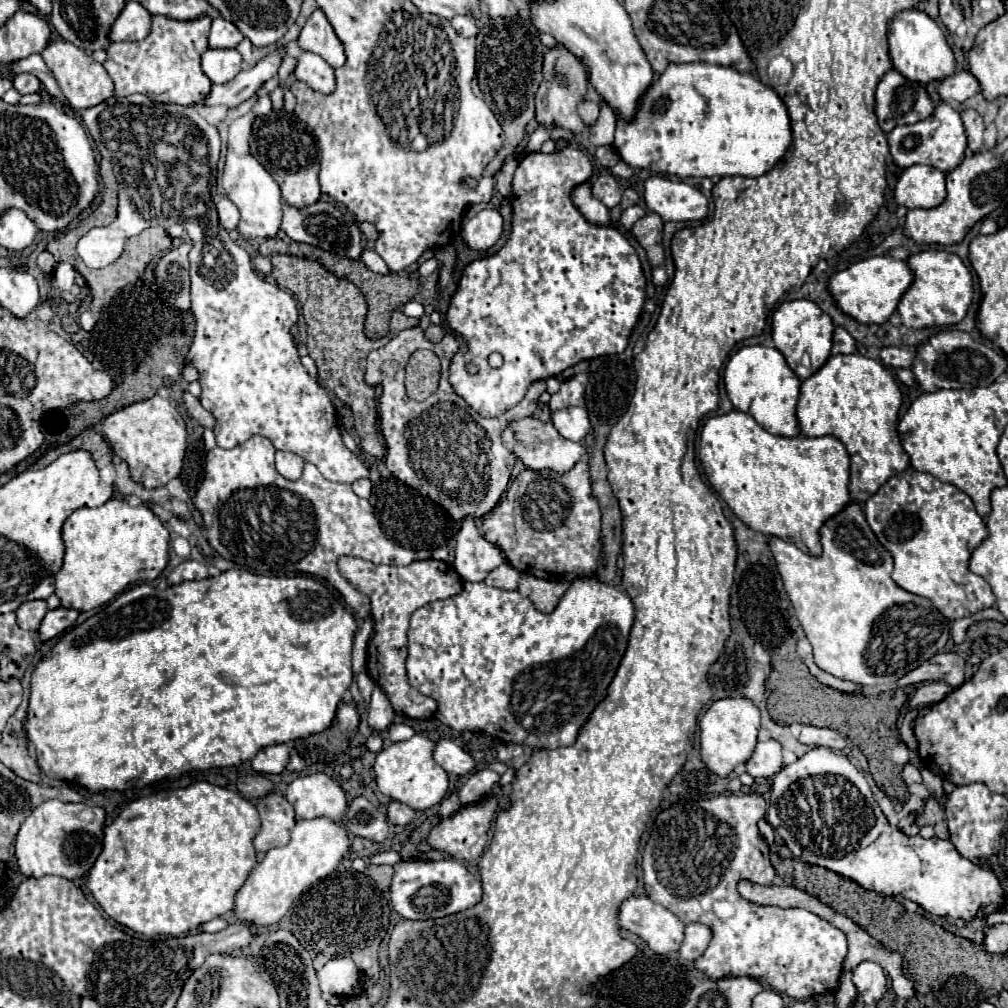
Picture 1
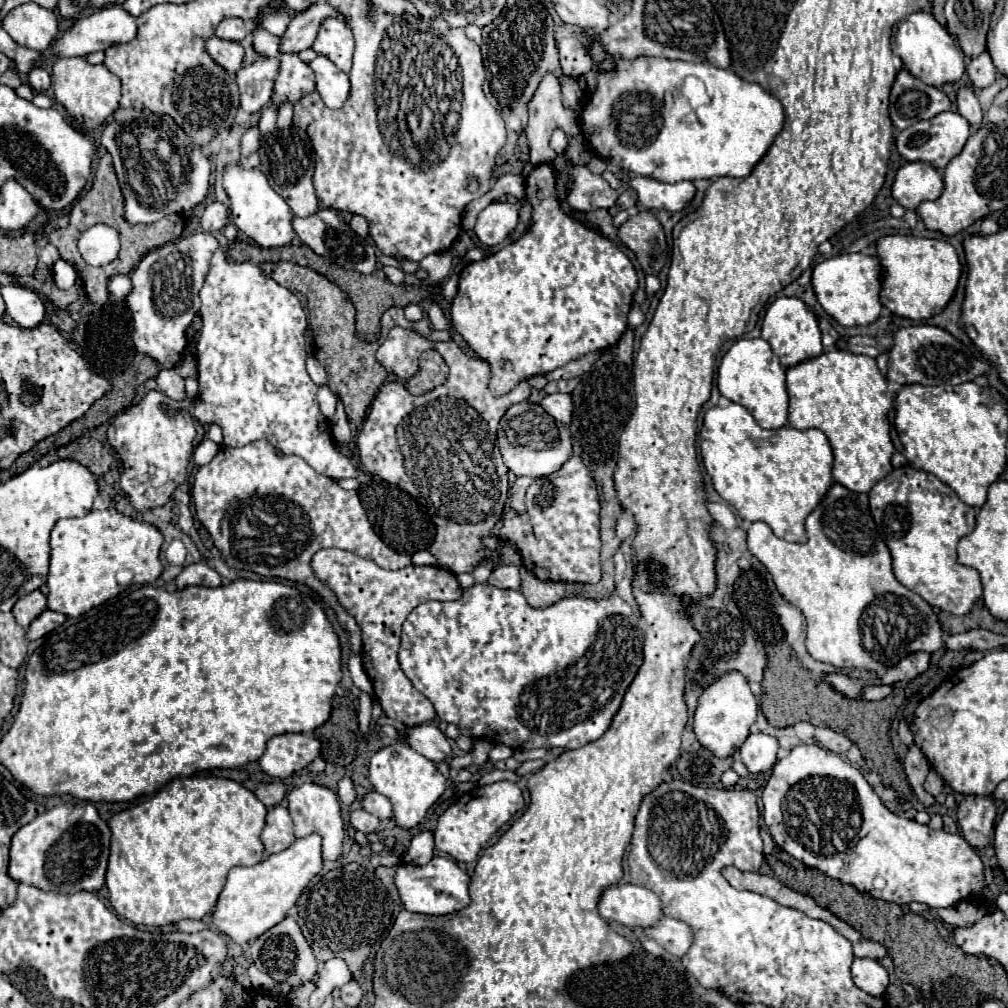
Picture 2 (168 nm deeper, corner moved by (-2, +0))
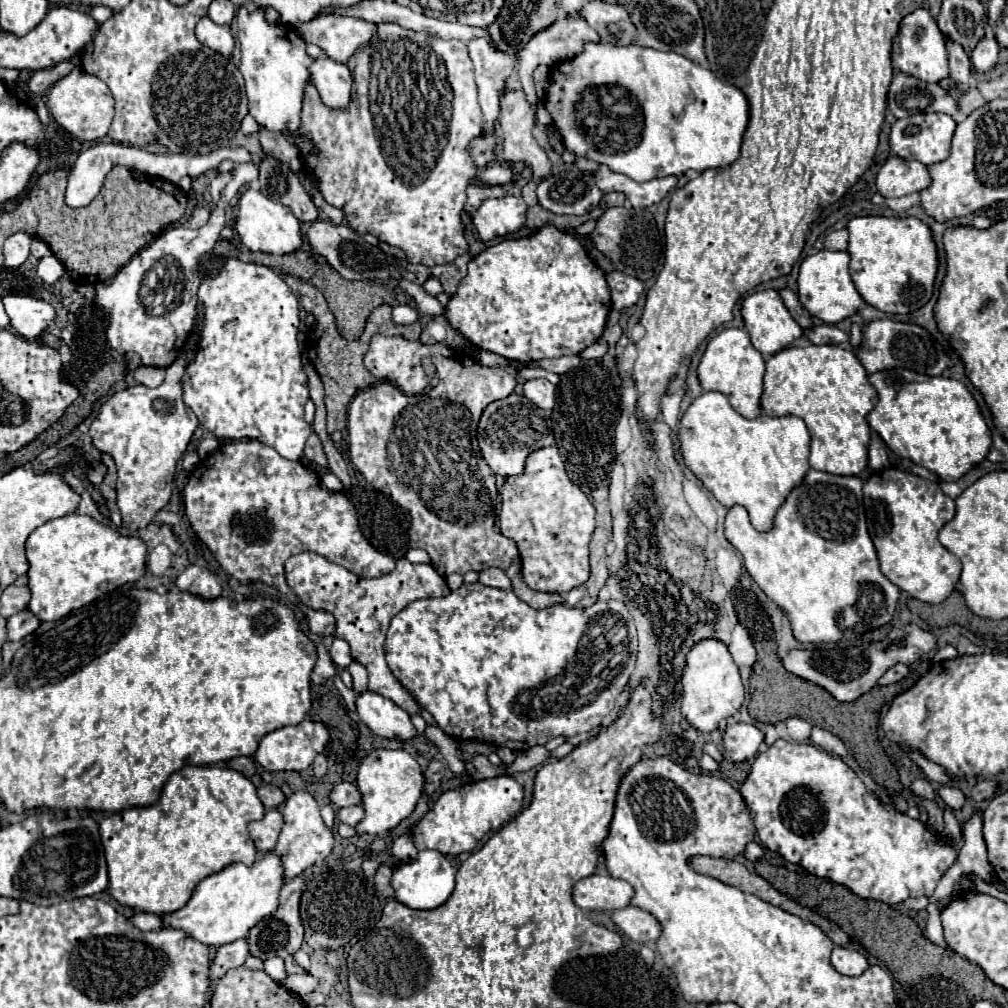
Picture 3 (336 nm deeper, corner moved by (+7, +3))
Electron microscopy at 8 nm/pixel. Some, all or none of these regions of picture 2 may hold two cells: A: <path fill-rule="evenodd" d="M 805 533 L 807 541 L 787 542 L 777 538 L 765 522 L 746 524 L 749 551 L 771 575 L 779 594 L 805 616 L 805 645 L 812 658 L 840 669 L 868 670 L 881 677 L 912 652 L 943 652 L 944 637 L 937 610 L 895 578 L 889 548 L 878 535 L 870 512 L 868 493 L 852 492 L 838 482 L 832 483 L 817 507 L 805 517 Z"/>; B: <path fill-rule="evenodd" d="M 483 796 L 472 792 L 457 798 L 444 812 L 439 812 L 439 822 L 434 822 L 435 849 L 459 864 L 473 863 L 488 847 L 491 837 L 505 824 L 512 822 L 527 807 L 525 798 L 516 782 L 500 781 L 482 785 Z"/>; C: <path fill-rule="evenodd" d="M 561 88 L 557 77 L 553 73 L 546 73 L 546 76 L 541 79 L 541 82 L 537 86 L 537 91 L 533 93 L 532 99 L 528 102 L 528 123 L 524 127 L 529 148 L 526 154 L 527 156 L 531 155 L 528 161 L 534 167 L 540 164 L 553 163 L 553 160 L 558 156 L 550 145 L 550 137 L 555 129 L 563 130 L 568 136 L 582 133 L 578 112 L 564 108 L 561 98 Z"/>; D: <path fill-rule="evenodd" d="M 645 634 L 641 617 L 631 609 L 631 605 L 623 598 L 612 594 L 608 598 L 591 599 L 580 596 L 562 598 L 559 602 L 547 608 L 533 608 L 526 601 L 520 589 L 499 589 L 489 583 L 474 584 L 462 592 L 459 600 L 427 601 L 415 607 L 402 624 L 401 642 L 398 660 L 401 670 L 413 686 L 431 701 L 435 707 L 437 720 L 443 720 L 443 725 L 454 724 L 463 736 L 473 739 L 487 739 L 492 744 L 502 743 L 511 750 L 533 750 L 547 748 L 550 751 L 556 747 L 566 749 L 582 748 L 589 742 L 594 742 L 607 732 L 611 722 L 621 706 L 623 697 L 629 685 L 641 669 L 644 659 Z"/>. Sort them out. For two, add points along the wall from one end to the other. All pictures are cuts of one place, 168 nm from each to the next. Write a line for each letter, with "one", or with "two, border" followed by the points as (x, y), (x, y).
A: one
B: one
C: one
D: one

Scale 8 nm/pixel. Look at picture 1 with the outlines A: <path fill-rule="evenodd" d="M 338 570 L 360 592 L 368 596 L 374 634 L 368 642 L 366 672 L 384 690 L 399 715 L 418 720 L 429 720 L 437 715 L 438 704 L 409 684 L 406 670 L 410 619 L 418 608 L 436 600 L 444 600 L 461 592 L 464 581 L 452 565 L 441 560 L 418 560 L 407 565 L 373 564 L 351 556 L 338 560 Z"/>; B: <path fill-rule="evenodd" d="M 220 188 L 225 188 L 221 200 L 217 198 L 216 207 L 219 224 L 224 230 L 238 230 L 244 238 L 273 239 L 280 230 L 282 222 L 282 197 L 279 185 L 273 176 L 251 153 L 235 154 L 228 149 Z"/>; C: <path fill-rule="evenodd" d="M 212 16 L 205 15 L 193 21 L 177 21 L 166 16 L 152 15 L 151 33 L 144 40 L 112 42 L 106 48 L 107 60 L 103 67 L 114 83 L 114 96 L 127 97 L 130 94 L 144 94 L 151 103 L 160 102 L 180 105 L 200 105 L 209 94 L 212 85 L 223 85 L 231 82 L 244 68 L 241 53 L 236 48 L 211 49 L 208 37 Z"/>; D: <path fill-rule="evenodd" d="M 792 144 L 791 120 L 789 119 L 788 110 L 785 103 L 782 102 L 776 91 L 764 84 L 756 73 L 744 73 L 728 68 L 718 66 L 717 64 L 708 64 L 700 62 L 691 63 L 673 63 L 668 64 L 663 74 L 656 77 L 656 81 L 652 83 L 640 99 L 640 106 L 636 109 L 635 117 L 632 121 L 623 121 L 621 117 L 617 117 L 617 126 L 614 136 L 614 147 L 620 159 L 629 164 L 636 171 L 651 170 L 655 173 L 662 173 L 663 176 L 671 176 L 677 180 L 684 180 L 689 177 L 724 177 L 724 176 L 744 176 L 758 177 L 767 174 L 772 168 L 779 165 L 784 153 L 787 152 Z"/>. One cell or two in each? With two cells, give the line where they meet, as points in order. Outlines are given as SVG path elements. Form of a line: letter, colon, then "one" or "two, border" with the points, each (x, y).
A: one
B: two, border (222, 194), (226, 196), (239, 212), (236, 229)
C: two, border (208, 47), (200, 55), (200, 68), (212, 84)
D: one

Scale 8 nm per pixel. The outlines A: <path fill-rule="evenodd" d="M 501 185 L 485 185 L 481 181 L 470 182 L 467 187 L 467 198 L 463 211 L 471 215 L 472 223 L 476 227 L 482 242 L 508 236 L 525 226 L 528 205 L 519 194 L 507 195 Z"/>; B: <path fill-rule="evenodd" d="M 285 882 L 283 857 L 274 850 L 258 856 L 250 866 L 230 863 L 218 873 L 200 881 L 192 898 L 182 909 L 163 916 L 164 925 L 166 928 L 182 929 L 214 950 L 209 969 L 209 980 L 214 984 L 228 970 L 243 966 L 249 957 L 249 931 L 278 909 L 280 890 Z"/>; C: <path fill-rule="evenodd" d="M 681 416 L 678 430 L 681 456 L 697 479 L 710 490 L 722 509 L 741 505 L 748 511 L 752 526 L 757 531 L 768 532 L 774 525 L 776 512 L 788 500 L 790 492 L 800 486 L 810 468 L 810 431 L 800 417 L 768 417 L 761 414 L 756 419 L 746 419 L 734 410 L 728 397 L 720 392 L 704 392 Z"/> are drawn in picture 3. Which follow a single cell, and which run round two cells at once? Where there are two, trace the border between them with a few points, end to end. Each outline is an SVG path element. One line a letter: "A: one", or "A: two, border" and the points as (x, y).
A: two, border (506, 195), (486, 198), (471, 215)
B: two, border (246, 940), (240, 938), (213, 949)
C: one

